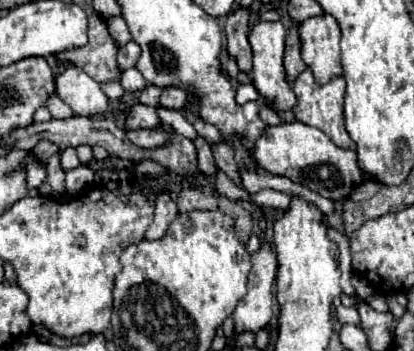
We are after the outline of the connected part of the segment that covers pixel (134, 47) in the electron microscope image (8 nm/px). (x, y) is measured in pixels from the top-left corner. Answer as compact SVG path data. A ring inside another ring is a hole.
M128 42L126 46L122 46L122 48L118 50L118 56L116 56L118 70L124 72L124 70L132 68L138 58L140 58L140 46L138 46L136 42Z

